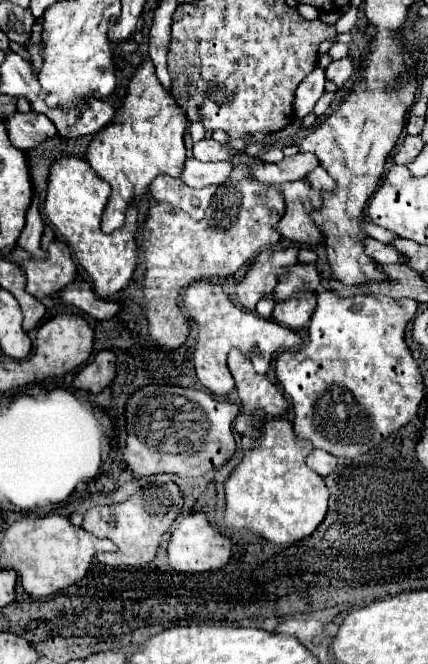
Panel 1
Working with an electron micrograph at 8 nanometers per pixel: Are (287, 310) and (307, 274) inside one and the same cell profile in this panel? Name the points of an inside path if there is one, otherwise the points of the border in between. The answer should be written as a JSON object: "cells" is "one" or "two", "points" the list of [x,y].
{"cells":"two","points":[[276,302],[282,302],[291,299],[293,298],[293,296],[296,296],[301,290],[304,289],[309,289],[310,291],[316,292]]}

